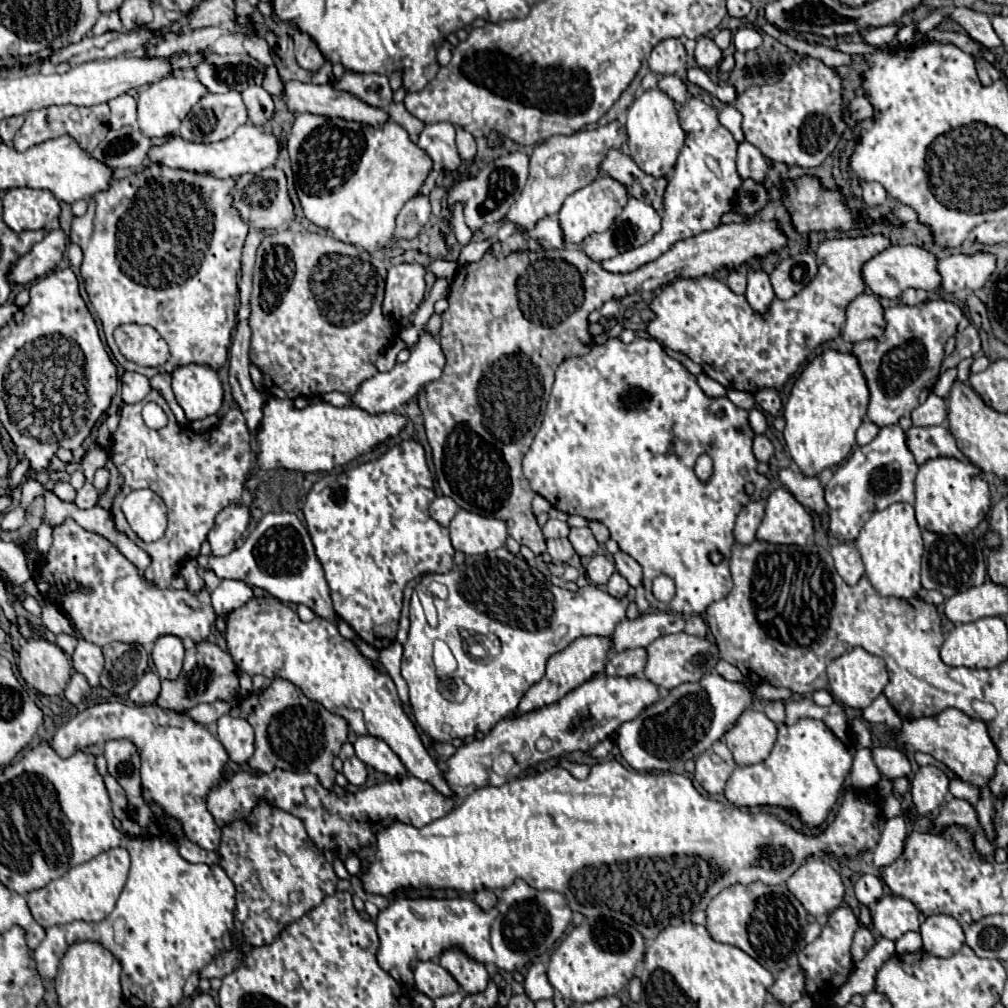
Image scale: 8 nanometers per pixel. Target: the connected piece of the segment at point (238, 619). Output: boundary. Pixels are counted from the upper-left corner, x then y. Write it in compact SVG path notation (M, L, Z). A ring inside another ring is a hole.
M251 597L243 607L227 615L227 649L247 675L265 675L269 679L287 679L309 699L321 703L327 711L341 715L357 735L377 735L397 751L411 775L431 783L443 795L451 795L441 771L421 743L421 737L403 709L393 679L373 661L363 657L353 641L339 635L337 625L323 617L303 623L297 611L275 597Z

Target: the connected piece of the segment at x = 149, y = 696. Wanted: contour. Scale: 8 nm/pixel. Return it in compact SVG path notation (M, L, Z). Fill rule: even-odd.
M147 671L147 673L135 683L135 687L129 691L129 701L137 703L137 705L143 705L143 703L155 703L159 691L161 691L159 677L157 677L155 673Z

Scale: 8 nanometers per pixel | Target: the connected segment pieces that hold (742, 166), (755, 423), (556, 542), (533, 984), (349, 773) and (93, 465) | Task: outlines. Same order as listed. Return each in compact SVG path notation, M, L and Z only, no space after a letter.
M739 143L739 153L737 153L737 171L741 179L753 179L757 183L767 181L767 161L763 153L751 145L751 143Z
M751 409L749 411L749 425L755 434L764 434L767 429L767 421L765 421L765 415L759 411L759 409Z
M549 539L547 551L549 551L553 563L567 563L575 555L569 539Z
M535 963L529 967L527 977L525 977L525 993L533 999L553 999L553 987L547 981L547 973L545 973L545 965L543 963Z
M357 757L345 759L341 773L345 775L345 779L347 779L351 785L363 785L363 783L365 783L365 777L367 777L365 765L363 765Z
M91 447L91 449L87 449L87 453L85 453L85 457L83 457L83 463L81 463L81 469L83 469L85 477L87 477L85 487L91 487L91 489L93 489L93 485L91 485L93 475L95 475L95 471L97 471L99 467L105 467L105 463L107 463L107 453L105 453L101 447Z

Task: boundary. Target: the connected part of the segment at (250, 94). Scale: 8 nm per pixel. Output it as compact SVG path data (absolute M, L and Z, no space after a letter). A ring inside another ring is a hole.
M257 85L247 87L243 91L243 103L247 107L249 125L263 127L267 121L273 119L273 113L275 113L273 97L263 87L257 87Z

